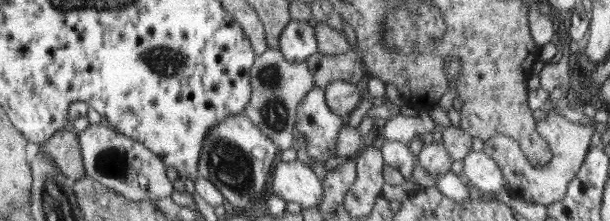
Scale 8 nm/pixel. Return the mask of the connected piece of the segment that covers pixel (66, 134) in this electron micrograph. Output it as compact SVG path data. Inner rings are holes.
M67 128L56 130L49 140L40 145L40 148L51 157L60 173L72 181L86 175L84 156L81 154L80 140L76 132Z

